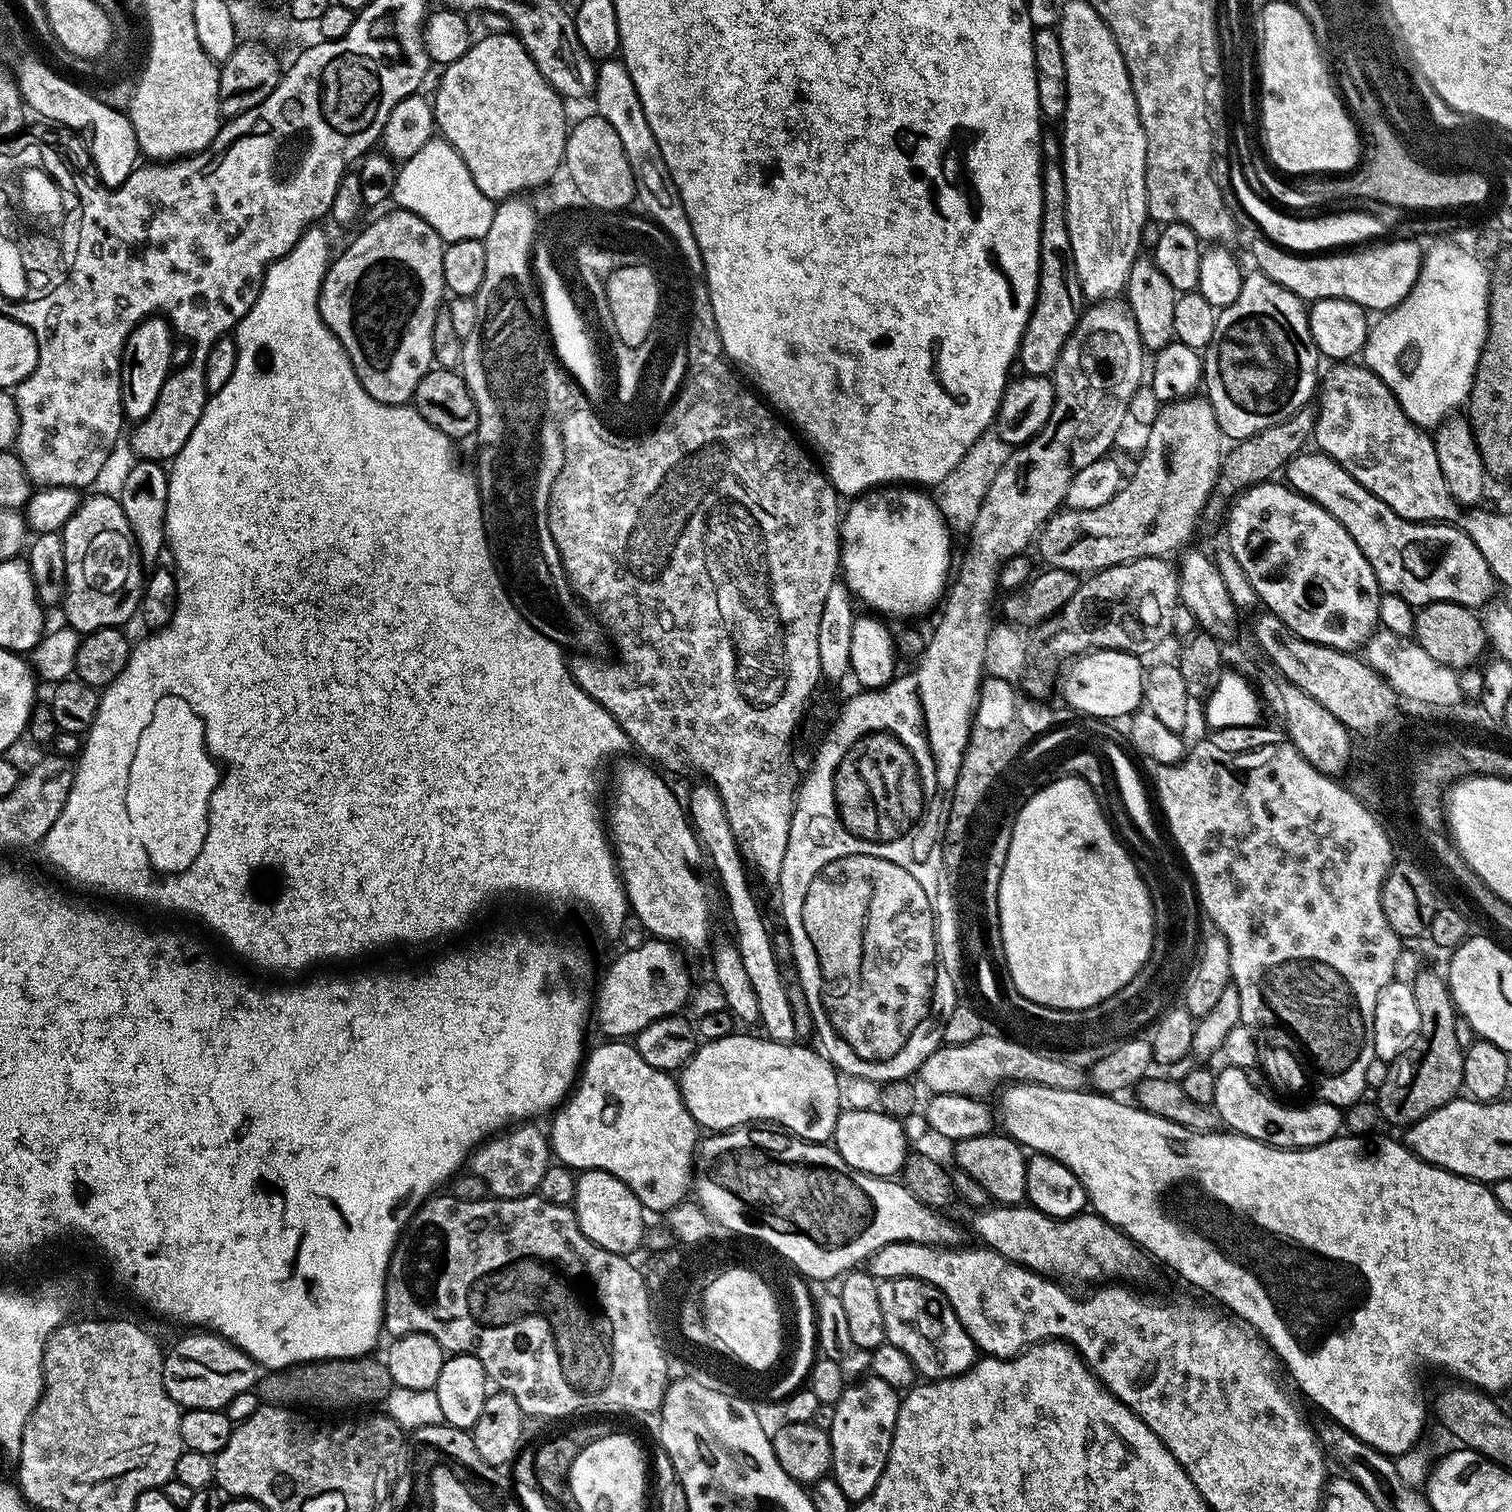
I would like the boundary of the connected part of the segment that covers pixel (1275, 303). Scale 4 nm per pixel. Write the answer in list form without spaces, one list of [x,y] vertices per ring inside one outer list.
[[[1252,270],[1252,273],[1249,271],[1242,282],[1242,290],[1238,290],[1238,298],[1234,298],[1234,302],[1230,302],[1230,306],[1219,309],[1216,317],[1216,325],[1214,326],[1214,338],[1210,338],[1208,347],[1203,349],[1202,359],[1204,362],[1203,391],[1212,403],[1212,409],[1218,418],[1218,426],[1220,427],[1221,433],[1223,433],[1227,439],[1229,436],[1232,442],[1250,439],[1250,437],[1258,434],[1259,431],[1266,430],[1267,427],[1272,427],[1276,423],[1289,420],[1301,407],[1307,405],[1317,391],[1318,374],[1316,376],[1316,371],[1319,370],[1320,363],[1322,363],[1320,352],[1316,349],[1316,343],[1310,334],[1308,308],[1306,307],[1305,301],[1300,300],[1298,294],[1286,290],[1286,286],[1278,286],[1278,282],[1274,282],[1274,278],[1266,278],[1266,274],[1259,270]]]

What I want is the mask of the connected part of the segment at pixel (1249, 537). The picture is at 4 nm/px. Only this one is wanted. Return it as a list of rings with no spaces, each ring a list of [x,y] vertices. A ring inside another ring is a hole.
[[[1267,482],[1247,487],[1228,504],[1228,543],[1226,548],[1245,571],[1261,605],[1277,616],[1288,629],[1311,644],[1355,653],[1363,649],[1380,624],[1382,595],[1370,562],[1358,550],[1358,542],[1322,506],[1289,488],[1287,483]]]

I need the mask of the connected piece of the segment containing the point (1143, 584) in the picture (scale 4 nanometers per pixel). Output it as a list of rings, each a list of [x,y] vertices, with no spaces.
[[[1135,557],[1130,563],[1115,564],[1093,573],[1081,581],[1076,594],[1057,613],[1035,625],[1040,640],[1027,649],[1027,666],[1020,684],[1023,691],[1035,700],[1044,700],[1058,682],[1061,666],[1079,655],[1098,649],[1118,649],[1119,652],[1146,656],[1152,653],[1168,636],[1173,635],[1174,610],[1179,604],[1179,567],[1169,557]]]

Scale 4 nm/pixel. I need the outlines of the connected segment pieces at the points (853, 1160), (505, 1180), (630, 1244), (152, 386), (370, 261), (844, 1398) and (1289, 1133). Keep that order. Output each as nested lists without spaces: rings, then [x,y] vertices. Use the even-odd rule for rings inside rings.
[[[864,1108],[841,1111],[834,1133],[834,1147],[854,1170],[885,1178],[903,1173],[904,1162],[910,1155],[910,1143],[904,1136],[901,1121],[883,1110],[867,1112]]]
[[[520,1122],[515,1126],[483,1141],[470,1157],[472,1172],[489,1188],[493,1197],[513,1200],[519,1196],[531,1196],[542,1182],[550,1163],[550,1140],[540,1133],[536,1122]]]
[[[601,1168],[581,1171],[576,1178],[576,1193],[570,1207],[576,1214],[582,1234],[586,1234],[590,1242],[602,1246],[602,1250],[610,1250],[619,1256],[641,1251],[646,1227],[646,1209],[624,1183],[614,1178],[614,1174],[603,1172]]]
[[[153,314],[126,338],[120,359],[120,406],[125,417],[132,422],[146,419],[154,410],[159,394],[165,391],[173,371],[171,348],[174,343],[172,325],[163,315]]]
[[[398,207],[391,211],[366,225],[349,242],[348,249],[329,263],[320,287],[320,317],[351,358],[352,369],[366,394],[383,404],[408,404],[418,382],[422,382],[434,364],[434,318],[438,318],[438,310],[446,300],[442,278],[442,254],[446,244],[418,214]]]
[[[875,1375],[861,1378],[845,1387],[844,1393],[837,1401],[834,1410],[834,1424],[830,1431],[832,1442],[832,1464],[830,1476],[842,1486],[842,1494],[846,1494],[849,1502],[864,1500],[872,1493],[878,1478],[882,1478],[882,1470],[888,1461],[890,1446],[894,1438],[894,1426],[898,1422],[901,1393],[886,1384]]]
[[[1224,1066],[1216,1072],[1214,1107],[1225,1129],[1275,1148],[1313,1148],[1341,1135],[1344,1114],[1337,1105],[1308,1102],[1303,1106],[1289,1107],[1279,1099],[1271,1100],[1248,1076],[1245,1069],[1231,1066]]]

